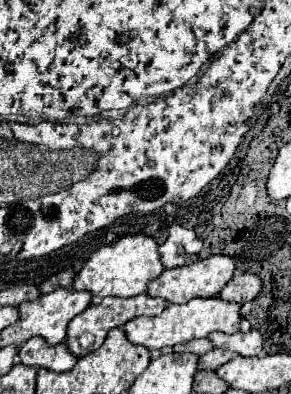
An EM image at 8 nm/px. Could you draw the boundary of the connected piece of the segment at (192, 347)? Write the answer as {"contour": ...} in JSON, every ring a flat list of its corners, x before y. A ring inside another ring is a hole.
{"contour":[[193,339,173,347,175,353,195,353,195,355,205,355,211,349,213,349,213,343,209,343,209,339]]}

